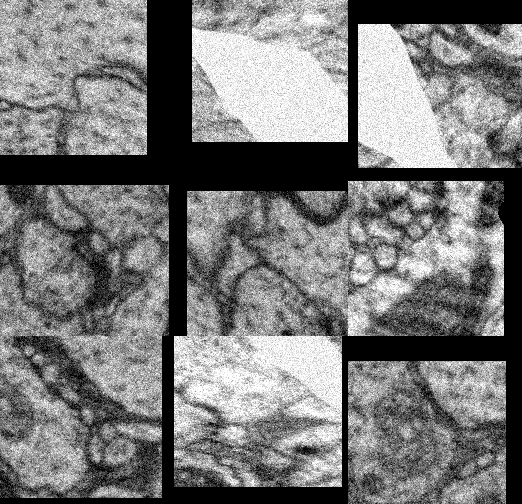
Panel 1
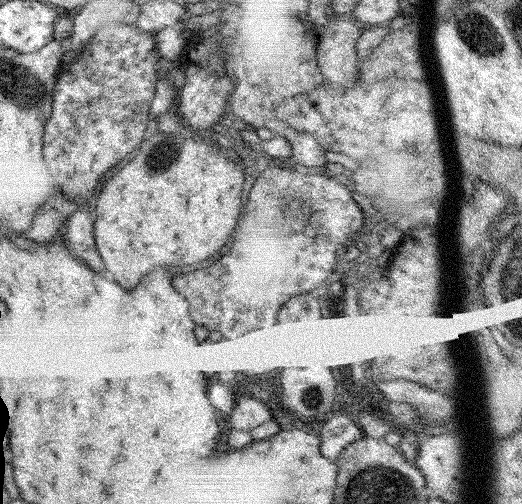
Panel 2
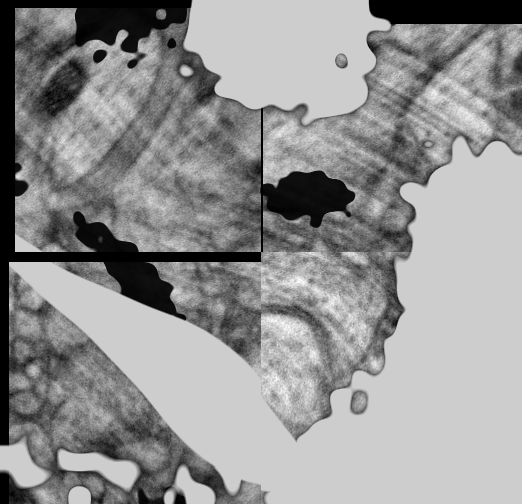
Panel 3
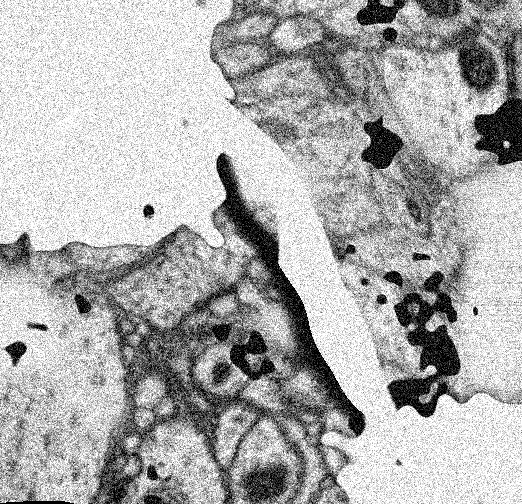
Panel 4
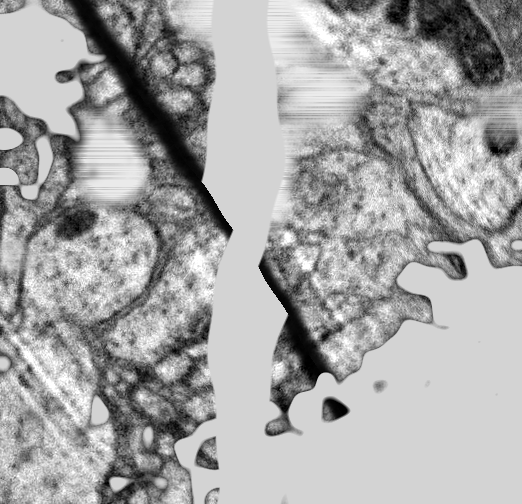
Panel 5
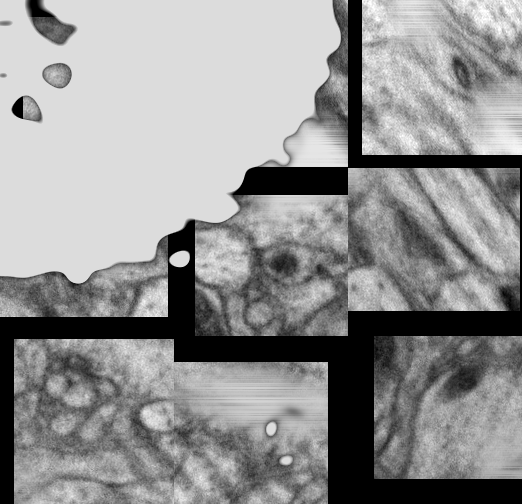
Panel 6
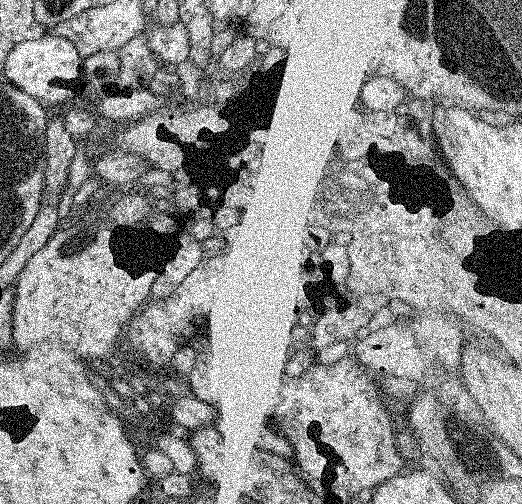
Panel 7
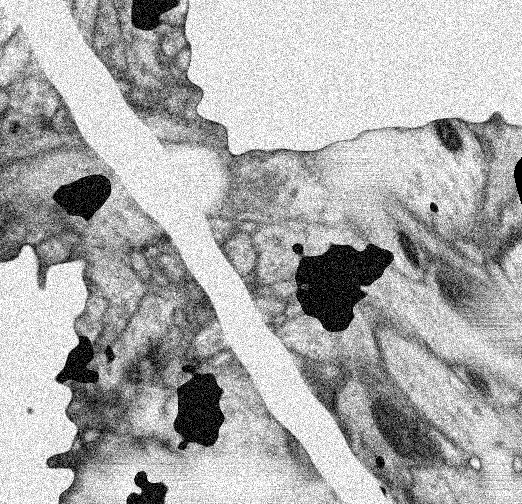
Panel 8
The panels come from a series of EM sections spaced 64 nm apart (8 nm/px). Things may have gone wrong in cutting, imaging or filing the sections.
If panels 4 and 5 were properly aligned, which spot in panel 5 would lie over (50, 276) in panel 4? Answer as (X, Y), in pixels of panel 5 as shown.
(46, 314)

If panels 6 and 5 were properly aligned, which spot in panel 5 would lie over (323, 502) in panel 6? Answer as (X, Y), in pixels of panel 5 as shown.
(353, 324)

